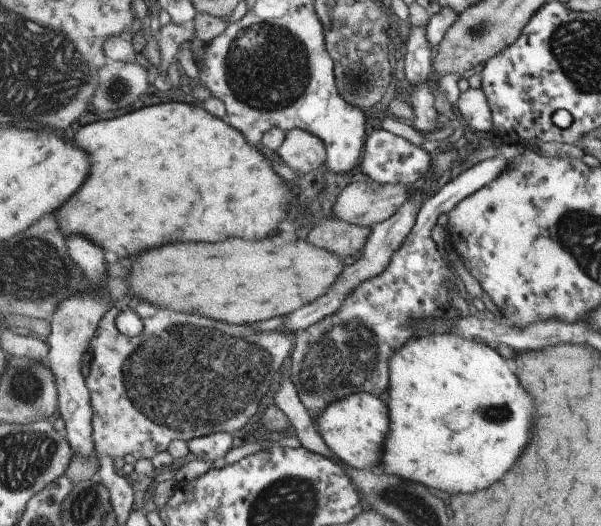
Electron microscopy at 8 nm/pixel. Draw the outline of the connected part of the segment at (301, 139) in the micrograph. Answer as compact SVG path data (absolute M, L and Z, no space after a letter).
M295 129L288 133L285 144L278 150L281 160L293 170L304 175L326 166L327 145L305 129Z

